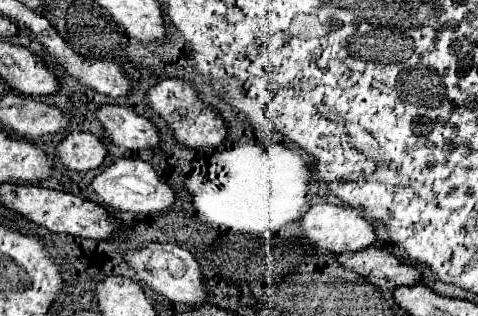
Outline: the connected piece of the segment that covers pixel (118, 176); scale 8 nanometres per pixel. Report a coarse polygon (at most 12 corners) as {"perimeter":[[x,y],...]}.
{"perimeter":[[119,158],[93,180],[105,206],[155,214],[173,190],[143,160]]}

